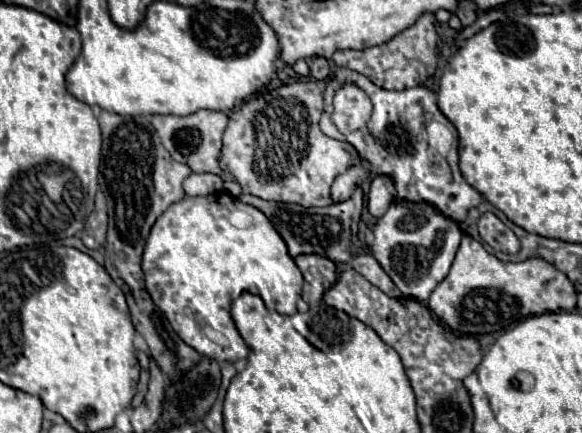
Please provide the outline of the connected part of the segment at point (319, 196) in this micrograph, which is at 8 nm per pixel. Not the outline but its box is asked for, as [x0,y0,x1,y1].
[220,80,360,208]

